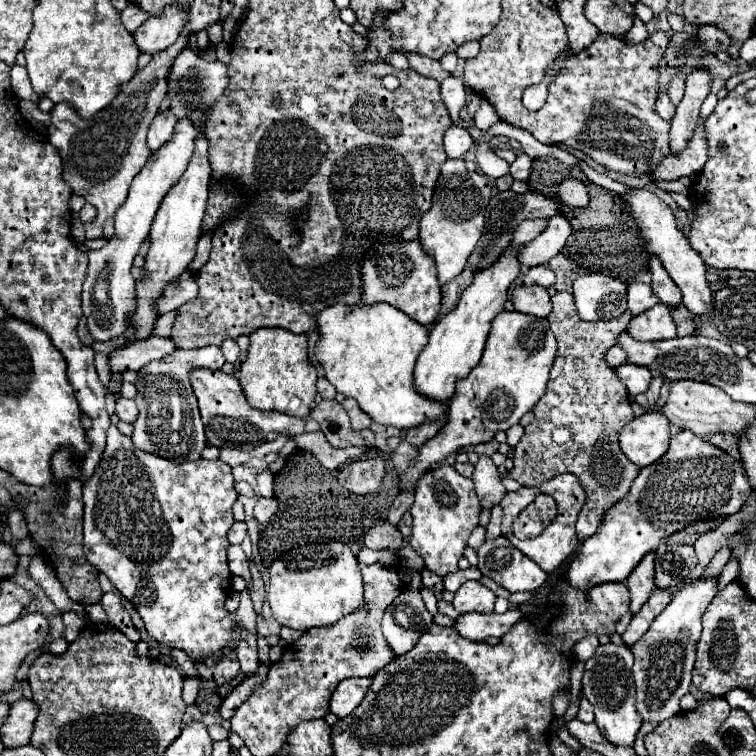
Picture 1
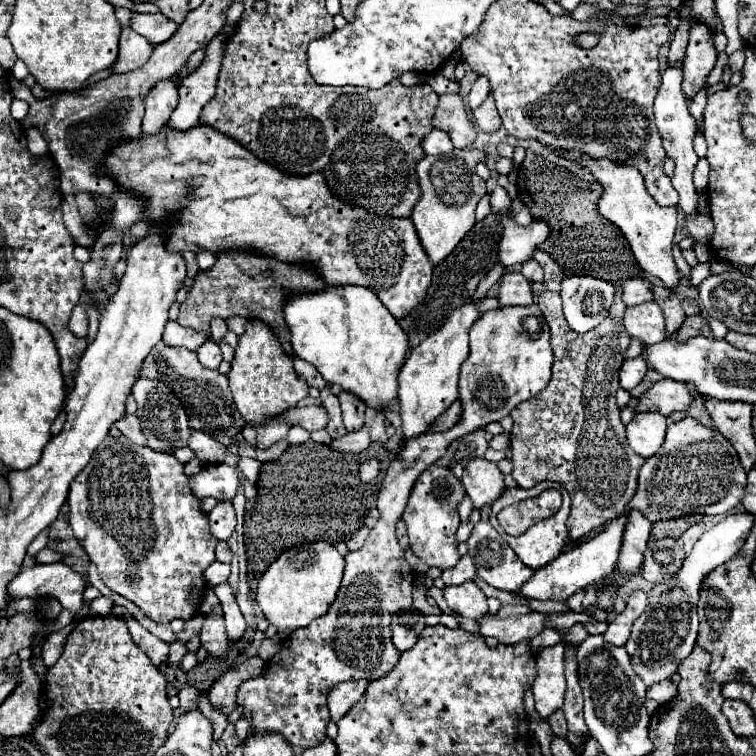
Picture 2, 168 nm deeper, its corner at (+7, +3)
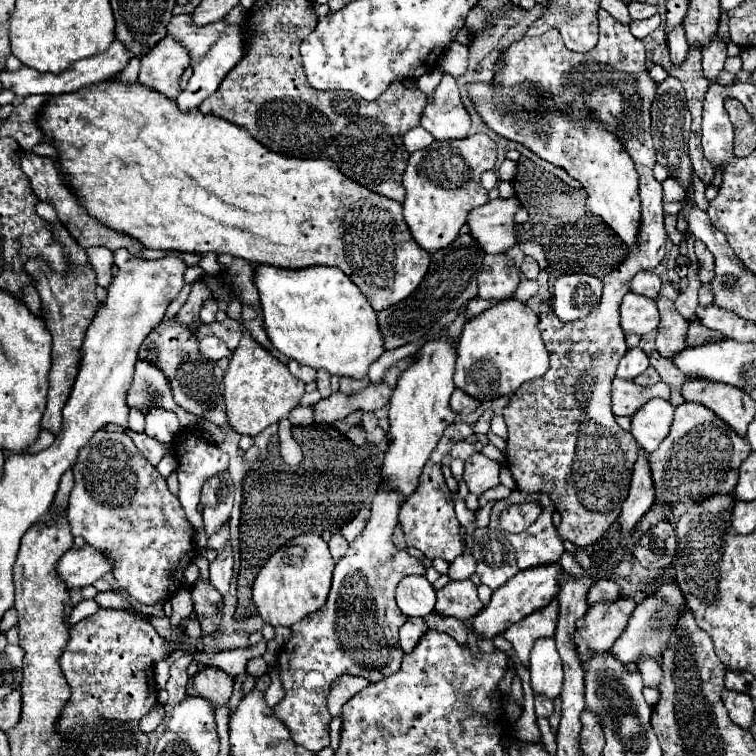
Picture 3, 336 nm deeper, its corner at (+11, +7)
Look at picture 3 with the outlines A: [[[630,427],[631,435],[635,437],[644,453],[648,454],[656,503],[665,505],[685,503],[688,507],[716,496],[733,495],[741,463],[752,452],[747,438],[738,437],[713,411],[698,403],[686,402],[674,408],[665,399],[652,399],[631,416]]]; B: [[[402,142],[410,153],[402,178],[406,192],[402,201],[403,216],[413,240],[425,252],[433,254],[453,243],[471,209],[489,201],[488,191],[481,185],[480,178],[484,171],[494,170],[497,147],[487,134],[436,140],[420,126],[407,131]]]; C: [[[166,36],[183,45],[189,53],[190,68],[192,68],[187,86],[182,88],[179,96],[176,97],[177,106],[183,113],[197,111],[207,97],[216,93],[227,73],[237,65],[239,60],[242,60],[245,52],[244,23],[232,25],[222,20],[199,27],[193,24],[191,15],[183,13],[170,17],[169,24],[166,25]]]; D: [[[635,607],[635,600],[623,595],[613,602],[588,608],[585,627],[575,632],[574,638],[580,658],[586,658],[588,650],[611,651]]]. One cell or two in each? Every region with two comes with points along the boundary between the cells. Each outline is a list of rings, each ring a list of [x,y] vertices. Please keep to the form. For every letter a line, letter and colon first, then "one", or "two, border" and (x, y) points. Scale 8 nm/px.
A: two, border (674, 408), (668, 432), (648, 454)
B: two, border (436, 140), (427, 147), (414, 150), (410, 154)
C: one
D: one

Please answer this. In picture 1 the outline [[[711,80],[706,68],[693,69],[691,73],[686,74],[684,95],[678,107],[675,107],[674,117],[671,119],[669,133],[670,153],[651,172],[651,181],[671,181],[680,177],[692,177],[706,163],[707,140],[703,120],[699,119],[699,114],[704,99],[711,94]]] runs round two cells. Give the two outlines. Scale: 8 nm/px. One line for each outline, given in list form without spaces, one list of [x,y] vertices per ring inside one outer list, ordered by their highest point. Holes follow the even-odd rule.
[[[693,69],[686,74],[683,98],[675,107],[669,133],[669,149],[672,154],[680,154],[694,136],[696,122],[704,99],[711,94],[711,77],[707,69]]]
[[[703,120],[696,122],[694,136],[680,154],[669,153],[663,162],[651,172],[651,181],[671,181],[680,177],[692,177],[702,169],[707,159],[707,140]]]

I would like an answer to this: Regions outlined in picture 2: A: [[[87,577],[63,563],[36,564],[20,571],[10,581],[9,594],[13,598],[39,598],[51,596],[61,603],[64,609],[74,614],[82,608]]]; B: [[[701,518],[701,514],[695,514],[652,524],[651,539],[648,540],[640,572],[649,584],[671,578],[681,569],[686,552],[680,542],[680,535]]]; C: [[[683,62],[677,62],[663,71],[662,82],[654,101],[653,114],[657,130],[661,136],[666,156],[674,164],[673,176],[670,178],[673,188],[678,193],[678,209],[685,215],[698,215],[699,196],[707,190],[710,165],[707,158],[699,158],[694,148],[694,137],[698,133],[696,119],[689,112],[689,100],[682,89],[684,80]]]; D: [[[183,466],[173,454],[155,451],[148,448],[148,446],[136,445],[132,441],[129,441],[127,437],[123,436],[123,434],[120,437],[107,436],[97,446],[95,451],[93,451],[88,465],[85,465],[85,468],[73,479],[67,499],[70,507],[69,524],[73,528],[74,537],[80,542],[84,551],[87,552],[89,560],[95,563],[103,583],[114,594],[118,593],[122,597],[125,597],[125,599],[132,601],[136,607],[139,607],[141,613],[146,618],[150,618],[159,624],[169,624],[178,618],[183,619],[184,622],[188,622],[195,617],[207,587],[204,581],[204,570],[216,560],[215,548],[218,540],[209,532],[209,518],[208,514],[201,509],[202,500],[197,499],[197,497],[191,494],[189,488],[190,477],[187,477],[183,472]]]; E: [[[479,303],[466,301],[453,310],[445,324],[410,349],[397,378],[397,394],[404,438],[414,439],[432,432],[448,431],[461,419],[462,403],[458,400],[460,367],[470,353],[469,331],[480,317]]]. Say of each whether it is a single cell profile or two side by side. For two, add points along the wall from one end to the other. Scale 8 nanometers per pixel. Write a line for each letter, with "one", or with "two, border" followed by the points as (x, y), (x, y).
A: one
B: two, border (679, 538), (665, 535), (651, 539)
C: two, border (700, 158), (696, 162), (693, 171), (694, 187), (699, 193)
D: one
E: two, border (457, 400), (432, 423), (431, 430)

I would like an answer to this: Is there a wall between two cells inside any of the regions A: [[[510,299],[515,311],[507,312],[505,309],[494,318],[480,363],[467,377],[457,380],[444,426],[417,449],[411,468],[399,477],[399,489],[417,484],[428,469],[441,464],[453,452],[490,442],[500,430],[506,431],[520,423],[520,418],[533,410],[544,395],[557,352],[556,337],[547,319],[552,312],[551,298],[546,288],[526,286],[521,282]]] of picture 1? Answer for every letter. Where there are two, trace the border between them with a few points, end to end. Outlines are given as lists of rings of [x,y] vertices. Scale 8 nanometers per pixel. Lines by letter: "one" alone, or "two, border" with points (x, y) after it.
A: two, border (515, 311), (531, 315), (546, 318)

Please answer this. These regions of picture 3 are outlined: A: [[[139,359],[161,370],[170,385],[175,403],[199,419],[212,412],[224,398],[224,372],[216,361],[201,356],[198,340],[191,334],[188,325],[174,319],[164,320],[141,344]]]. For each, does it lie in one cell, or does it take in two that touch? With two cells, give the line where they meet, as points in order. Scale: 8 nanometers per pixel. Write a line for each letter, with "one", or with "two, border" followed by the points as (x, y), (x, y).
A: one

